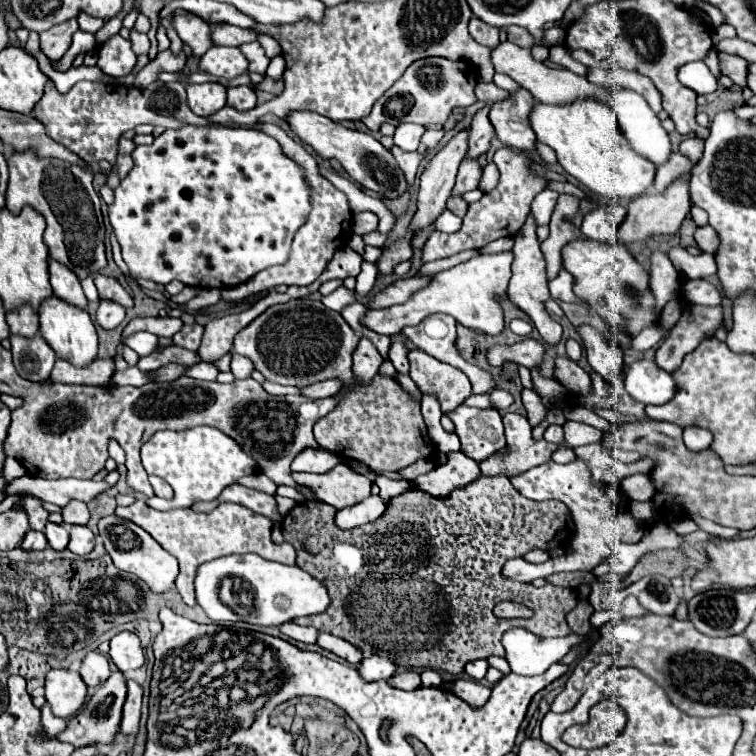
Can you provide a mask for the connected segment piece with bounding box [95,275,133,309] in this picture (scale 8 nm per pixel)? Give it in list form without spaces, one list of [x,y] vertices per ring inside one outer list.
[[[97,275],[97,277],[95,277],[95,285],[97,285],[97,291],[99,291],[99,299],[101,299],[101,301],[115,301],[115,303],[123,305],[125,309],[133,307],[131,295],[119,285],[117,279]]]

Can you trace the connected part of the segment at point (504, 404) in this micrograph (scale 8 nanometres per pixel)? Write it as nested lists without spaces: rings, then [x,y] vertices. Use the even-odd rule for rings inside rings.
[[[495,389],[495,393],[491,393],[491,401],[495,403],[497,409],[507,409],[513,403],[513,395],[509,391]]]

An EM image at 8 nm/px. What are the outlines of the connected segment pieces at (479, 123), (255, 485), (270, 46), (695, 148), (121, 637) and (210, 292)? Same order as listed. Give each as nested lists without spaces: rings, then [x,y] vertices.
[[[489,107],[481,109],[475,115],[473,127],[471,127],[471,133],[469,133],[469,149],[467,149],[465,159],[475,159],[477,155],[481,155],[489,149],[489,141],[495,135],[495,131],[493,131],[487,115],[489,115]]]
[[[255,473],[253,477],[243,477],[237,483],[251,487],[251,489],[257,489],[257,491],[263,491],[263,493],[269,493],[269,495],[275,495],[275,489],[277,489],[277,485],[263,473]]]
[[[263,35],[258,38],[258,42],[261,44],[263,47],[265,54],[267,55],[268,58],[273,58],[276,55],[281,54],[281,47],[275,39],[272,37]]]
[[[689,137],[681,143],[681,155],[685,155],[693,165],[701,159],[701,153],[703,153],[703,141],[697,139],[697,137]]]
[[[129,631],[117,633],[117,635],[111,639],[109,659],[115,663],[115,667],[117,667],[121,673],[139,669],[139,667],[145,663],[139,637],[137,637],[135,633],[129,633]]]
[[[203,289],[197,297],[193,297],[187,307],[189,309],[203,309],[203,307],[211,307],[219,303],[219,289]]]

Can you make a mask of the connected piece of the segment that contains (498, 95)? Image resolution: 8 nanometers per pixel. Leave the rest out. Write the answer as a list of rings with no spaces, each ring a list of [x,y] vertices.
[[[477,83],[475,85],[475,95],[477,95],[479,101],[487,101],[487,103],[495,103],[495,101],[501,101],[501,99],[509,97],[507,91],[499,89],[493,83]]]

